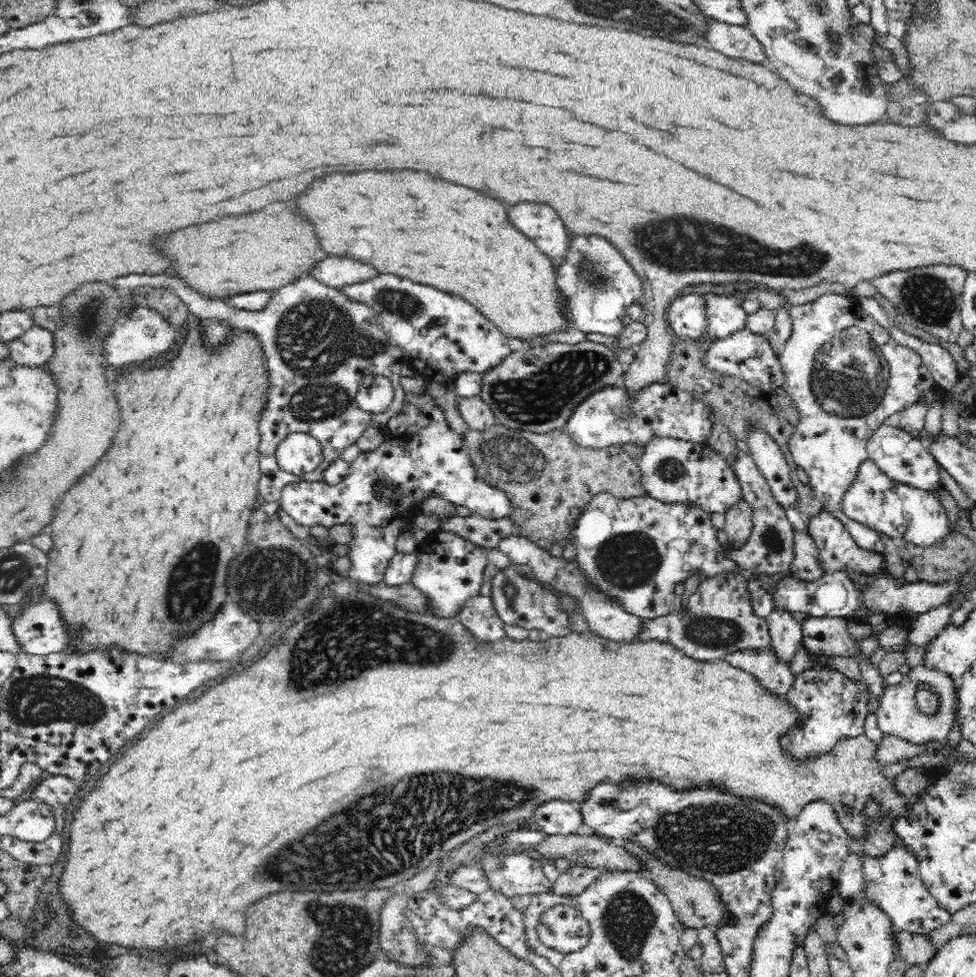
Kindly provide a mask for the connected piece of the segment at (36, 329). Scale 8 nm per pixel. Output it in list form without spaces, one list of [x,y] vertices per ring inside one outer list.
[[[36,324],[7,344],[10,350],[9,358],[27,363],[28,366],[46,364],[56,350],[54,333]]]

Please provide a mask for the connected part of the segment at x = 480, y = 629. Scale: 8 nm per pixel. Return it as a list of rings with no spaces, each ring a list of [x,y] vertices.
[[[471,597],[460,606],[455,619],[472,631],[478,640],[495,642],[506,635],[506,625],[495,609],[492,597]]]

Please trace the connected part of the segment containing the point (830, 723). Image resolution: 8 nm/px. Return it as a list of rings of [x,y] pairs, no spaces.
[[[827,666],[807,669],[796,677],[794,686],[787,696],[796,707],[800,707],[800,711],[811,714],[811,720],[807,725],[798,733],[792,733],[792,742],[788,742],[788,746],[792,746],[796,754],[806,755],[814,751],[828,750],[842,734],[856,736],[864,733],[870,690],[862,677],[861,680],[852,680],[851,676]]]

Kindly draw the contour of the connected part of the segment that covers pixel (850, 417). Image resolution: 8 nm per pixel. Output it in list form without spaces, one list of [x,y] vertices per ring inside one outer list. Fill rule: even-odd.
[[[825,293],[815,301],[801,305],[788,305],[793,331],[788,342],[781,348],[779,364],[784,375],[781,387],[788,393],[799,410],[799,424],[789,438],[790,454],[797,468],[808,474],[808,488],[816,500],[820,501],[824,512],[840,521],[860,546],[874,549],[879,540],[877,532],[863,522],[856,522],[843,511],[843,496],[857,474],[858,466],[868,459],[869,438],[879,429],[884,420],[911,408],[924,405],[928,410],[932,405],[940,405],[940,413],[948,404],[956,404],[956,395],[942,388],[932,376],[924,360],[914,350],[904,350],[896,342],[885,336],[880,325],[872,320],[856,298],[846,295]]]

